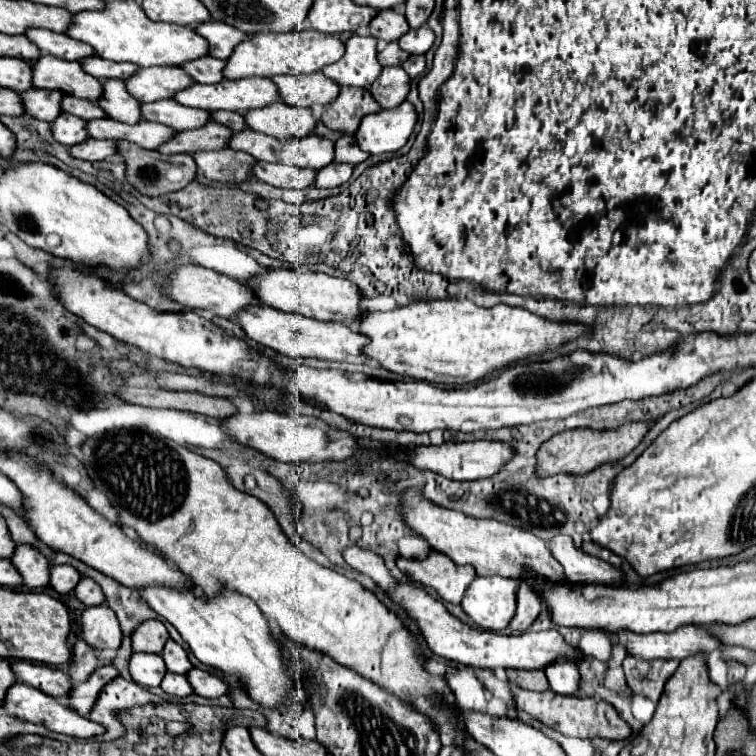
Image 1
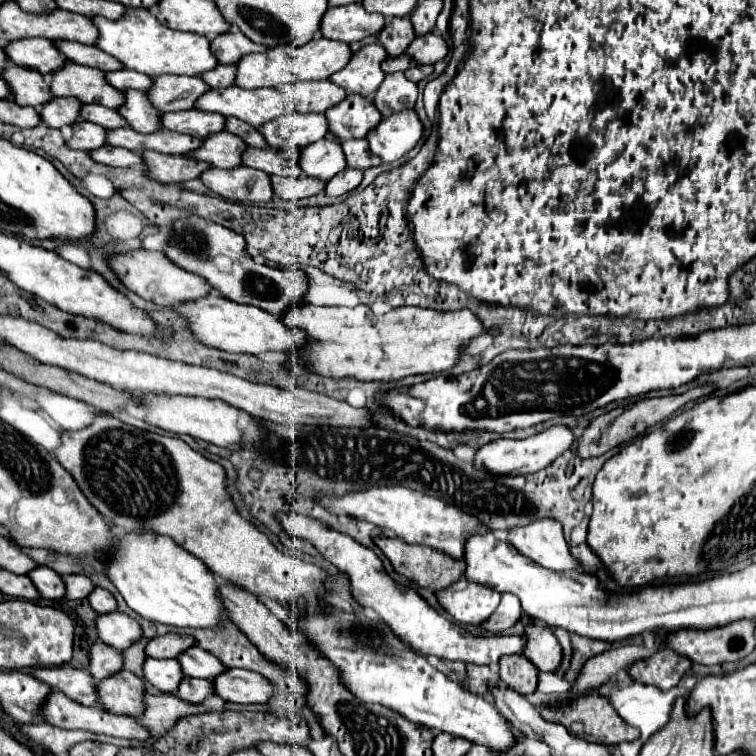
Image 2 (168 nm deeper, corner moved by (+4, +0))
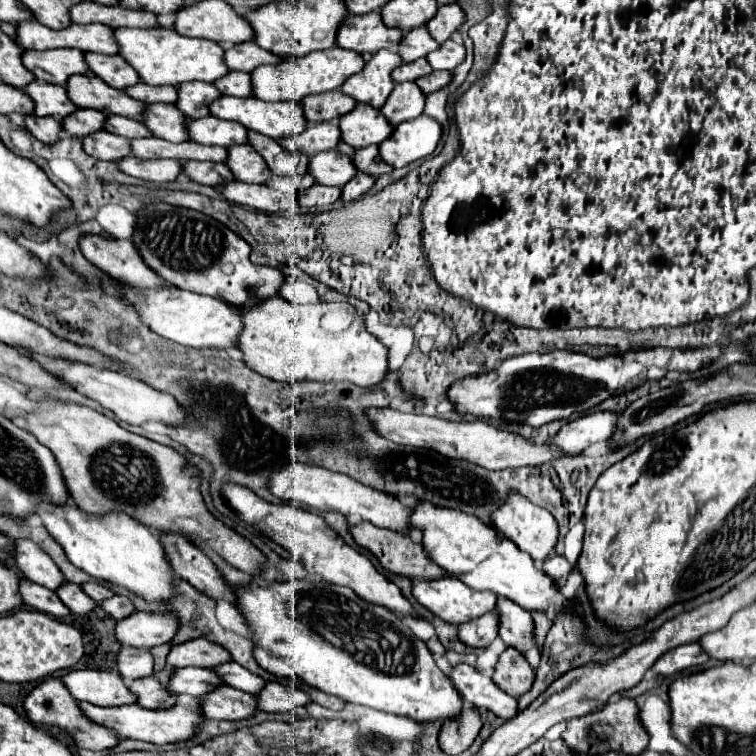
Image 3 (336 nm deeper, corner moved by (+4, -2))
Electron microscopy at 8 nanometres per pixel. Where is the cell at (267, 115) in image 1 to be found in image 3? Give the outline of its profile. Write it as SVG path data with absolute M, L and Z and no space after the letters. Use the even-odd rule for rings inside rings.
M316 123L310 125L298 139L282 139L280 143L290 151L300 151L308 157L314 157L322 151L336 149L340 141L340 127L338 123Z

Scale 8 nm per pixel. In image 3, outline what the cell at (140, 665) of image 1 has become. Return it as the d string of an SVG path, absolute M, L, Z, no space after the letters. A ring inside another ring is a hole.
M184 667L184 669L176 669L168 689L176 695L180 693L188 693L194 697L204 697L210 691L216 691L224 681L210 669L200 669L200 667Z

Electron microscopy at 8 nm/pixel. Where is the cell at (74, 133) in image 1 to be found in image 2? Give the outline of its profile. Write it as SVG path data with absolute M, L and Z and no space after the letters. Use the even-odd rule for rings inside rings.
M76 121L72 125L74 135L66 141L66 145L70 149L82 149L82 151L90 151L100 147L102 143L106 143L106 129L90 123L90 121Z

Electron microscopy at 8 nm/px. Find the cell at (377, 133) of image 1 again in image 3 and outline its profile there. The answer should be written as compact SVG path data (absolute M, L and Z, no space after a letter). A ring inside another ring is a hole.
M420 115L396 127L394 139L380 145L382 159L392 167L404 167L412 161L426 159L438 147L442 127L428 115Z

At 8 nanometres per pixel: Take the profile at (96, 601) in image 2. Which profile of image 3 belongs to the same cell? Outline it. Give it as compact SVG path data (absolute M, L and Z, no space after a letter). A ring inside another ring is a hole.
M114 595L114 597L106 599L106 601L102 603L102 609L104 609L108 615L112 615L116 621L126 619L126 617L130 617L130 615L136 611L134 605L132 605L132 601L130 601L128 597L124 597L124 595Z

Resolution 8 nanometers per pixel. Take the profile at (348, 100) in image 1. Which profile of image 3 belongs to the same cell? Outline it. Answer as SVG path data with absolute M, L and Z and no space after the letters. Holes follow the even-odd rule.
M356 105L356 109L340 121L340 131L344 143L354 149L362 149L386 141L394 133L394 125L390 125L378 109Z

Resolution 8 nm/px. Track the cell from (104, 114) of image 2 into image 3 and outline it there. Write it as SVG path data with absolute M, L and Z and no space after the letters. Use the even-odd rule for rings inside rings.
M110 115L106 119L106 131L114 135L122 135L128 139L138 139L138 137L152 137L150 129L144 123L138 123L134 119L126 119L120 115Z

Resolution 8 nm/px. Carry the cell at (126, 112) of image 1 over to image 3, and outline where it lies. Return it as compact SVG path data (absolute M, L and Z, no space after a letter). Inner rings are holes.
M152 103L146 109L144 125L150 127L154 137L162 137L170 143L182 143L188 141L188 117L182 115L182 111L176 105L166 103Z

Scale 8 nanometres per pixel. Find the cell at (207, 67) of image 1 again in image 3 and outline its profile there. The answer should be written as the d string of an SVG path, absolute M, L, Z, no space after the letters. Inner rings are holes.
M230 71L222 79L218 79L218 83L214 83L214 85L218 87L218 91L222 91L222 95L232 95L232 97L250 97L250 95L254 95L250 73Z

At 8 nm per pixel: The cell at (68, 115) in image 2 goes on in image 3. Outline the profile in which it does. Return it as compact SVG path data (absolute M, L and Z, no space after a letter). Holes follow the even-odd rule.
M78 109L78 115L70 115L70 119L62 121L66 127L66 133L78 135L78 137L88 137L94 131L104 129L106 115L102 111L94 109Z

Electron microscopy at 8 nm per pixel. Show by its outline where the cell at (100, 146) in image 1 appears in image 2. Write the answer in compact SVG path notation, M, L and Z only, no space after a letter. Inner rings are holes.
M102 145L98 149L92 149L90 157L94 157L94 161L98 161L102 165L110 165L110 167L142 165L140 153L130 151L130 149L122 149L122 147L110 147L110 145Z

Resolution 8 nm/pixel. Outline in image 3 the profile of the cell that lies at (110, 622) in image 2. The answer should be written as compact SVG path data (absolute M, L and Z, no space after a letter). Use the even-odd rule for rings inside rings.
M134 613L128 619L118 621L116 637L124 645L152 649L156 645L170 643L180 629L176 613Z

